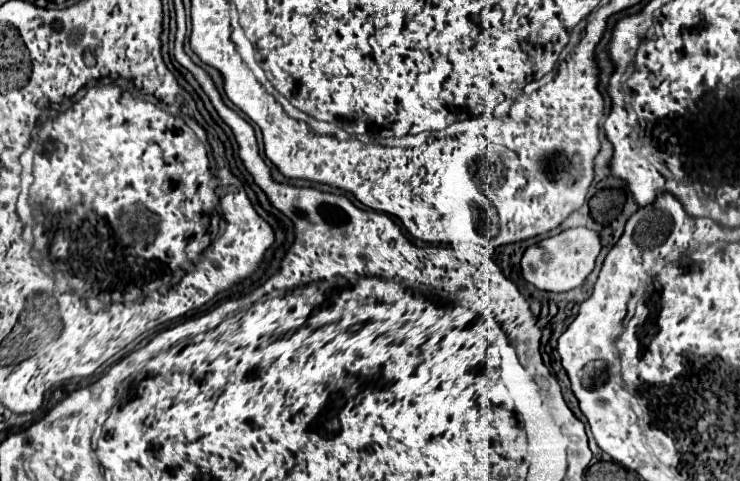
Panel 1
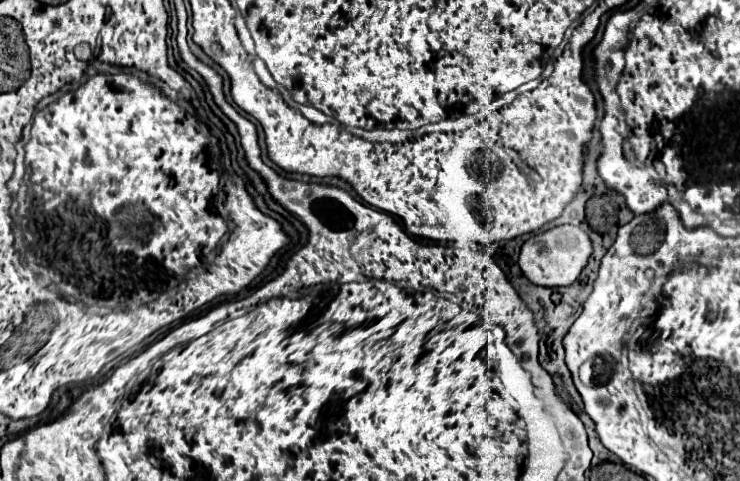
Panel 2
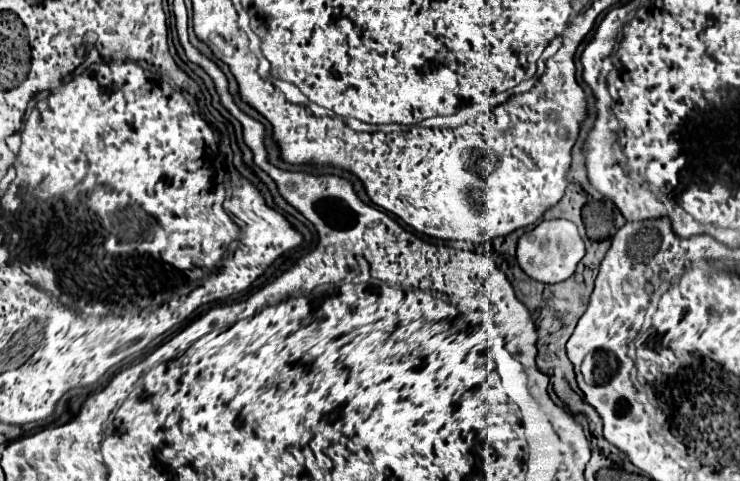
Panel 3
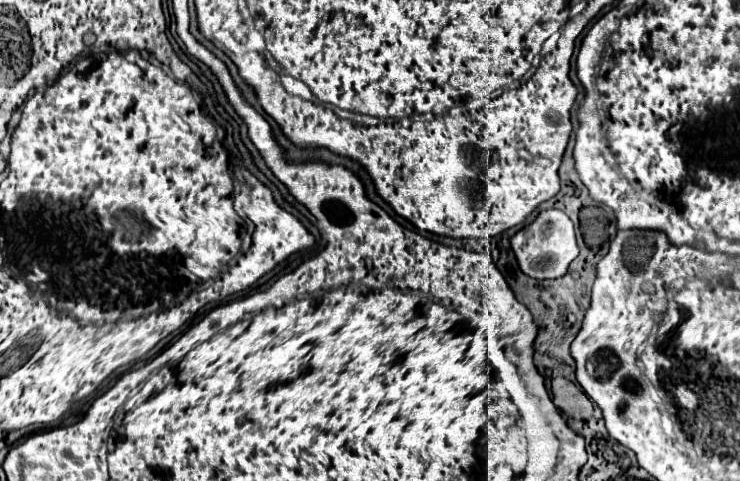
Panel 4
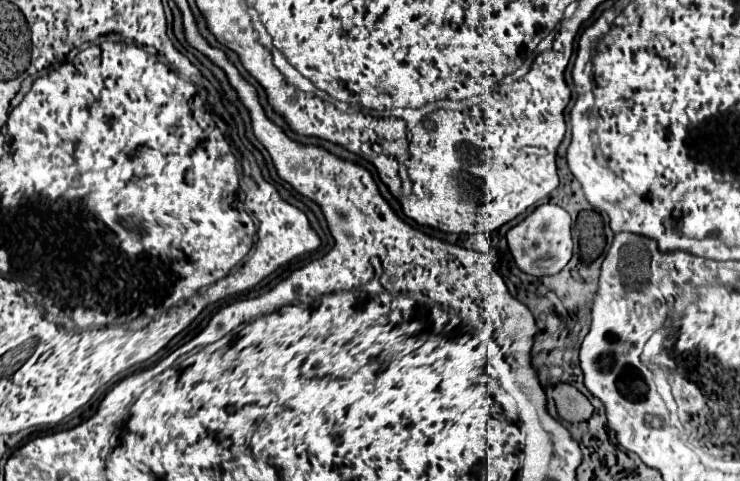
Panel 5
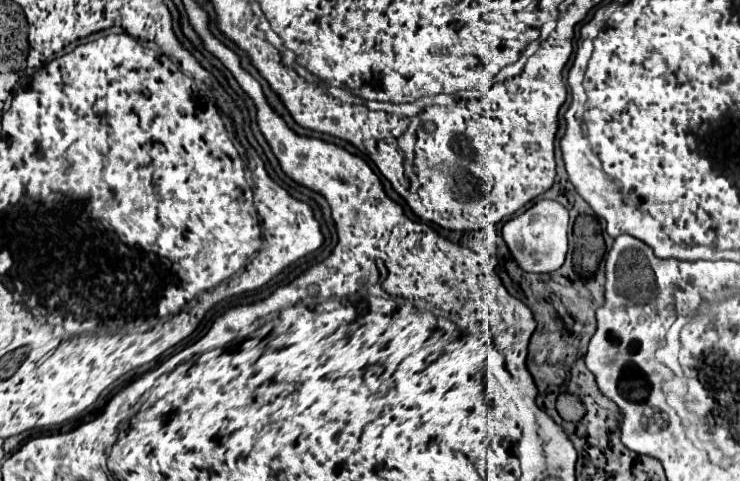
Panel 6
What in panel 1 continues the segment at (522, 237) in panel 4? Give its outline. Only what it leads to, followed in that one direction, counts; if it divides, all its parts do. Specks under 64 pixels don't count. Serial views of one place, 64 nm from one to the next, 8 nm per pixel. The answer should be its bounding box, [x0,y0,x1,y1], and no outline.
[522,228,602,292]

